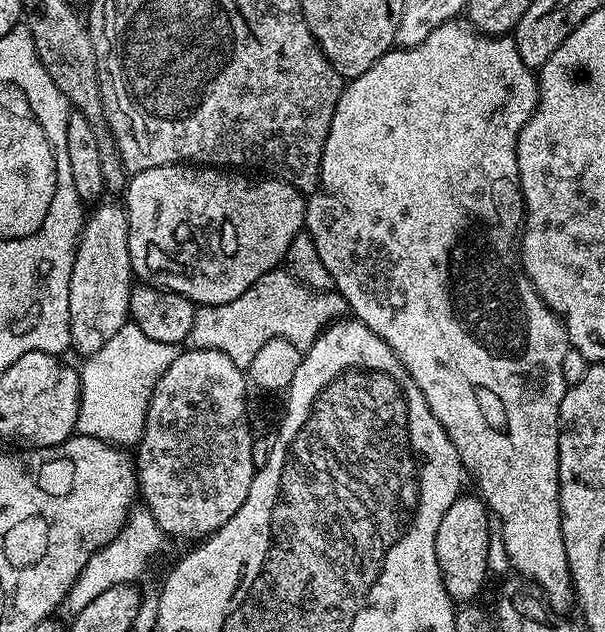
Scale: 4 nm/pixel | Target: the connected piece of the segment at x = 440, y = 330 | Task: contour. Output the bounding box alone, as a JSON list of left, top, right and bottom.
[305,21,573,613]

